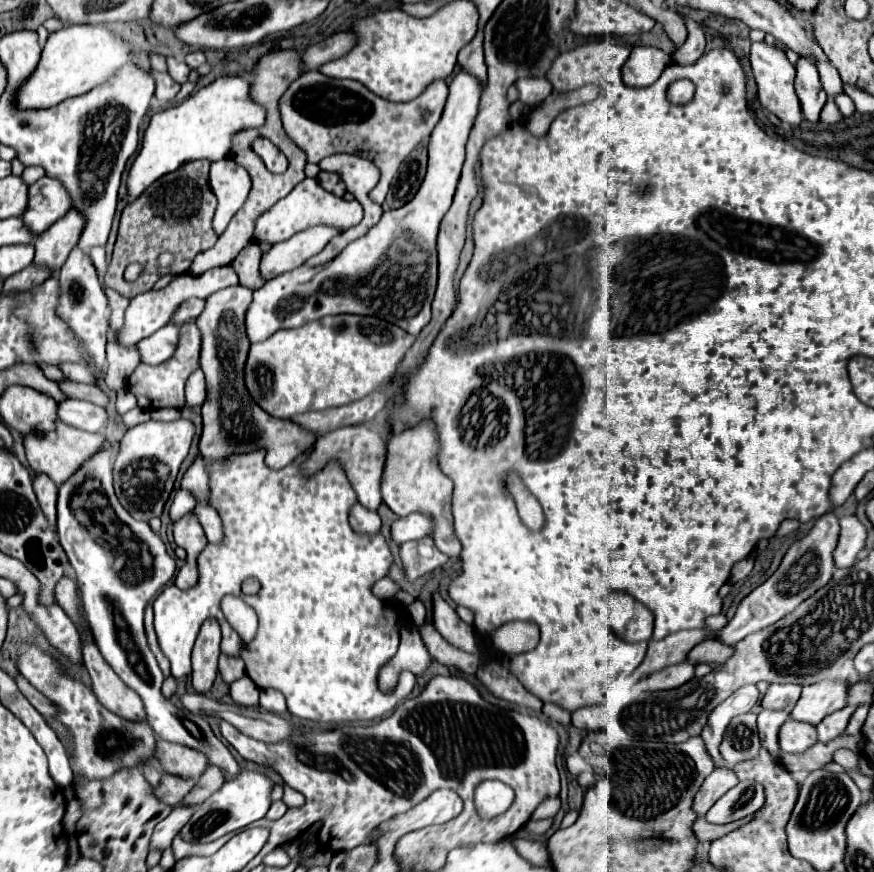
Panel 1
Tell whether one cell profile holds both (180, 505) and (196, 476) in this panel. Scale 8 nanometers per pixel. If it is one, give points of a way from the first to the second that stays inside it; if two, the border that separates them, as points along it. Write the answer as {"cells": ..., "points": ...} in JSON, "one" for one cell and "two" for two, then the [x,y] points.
{"cells":"two","points":[[181,487],[186,488],[186,491],[193,492],[194,497],[198,498],[198,503]]}

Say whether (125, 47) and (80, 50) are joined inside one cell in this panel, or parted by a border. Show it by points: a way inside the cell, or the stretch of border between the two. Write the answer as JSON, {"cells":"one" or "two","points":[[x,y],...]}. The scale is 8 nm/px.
{"cells":"one","points":[[102,50]]}

